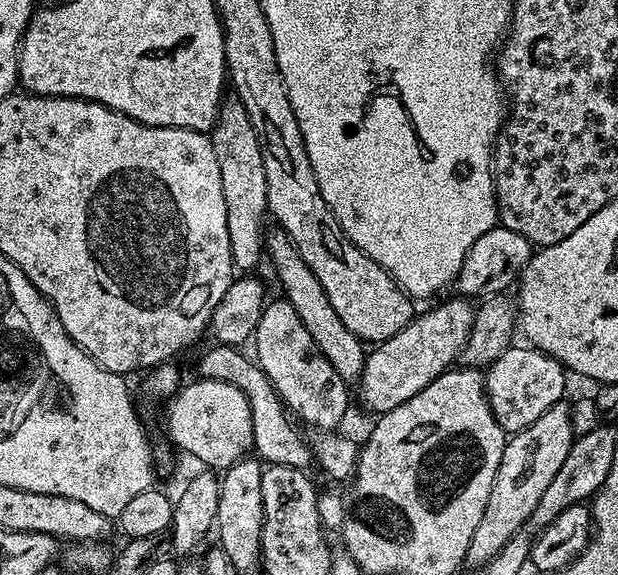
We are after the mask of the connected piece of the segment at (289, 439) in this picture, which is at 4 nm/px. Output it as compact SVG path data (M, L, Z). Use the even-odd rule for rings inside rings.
M212 345L198 361L197 373L201 378L230 382L244 391L248 399L253 423L253 441L255 454L265 464L291 466L293 469L308 471L313 468L313 450L309 444L301 441L297 431L292 427L287 410L278 393L255 360L241 354L235 346Z

